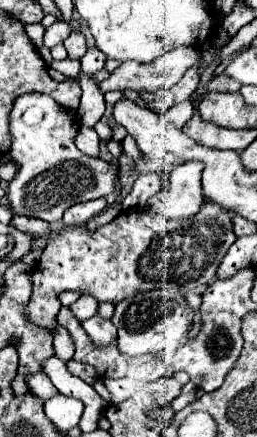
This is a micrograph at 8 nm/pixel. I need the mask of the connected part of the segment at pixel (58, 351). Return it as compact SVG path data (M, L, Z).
M57 326L57 330L55 330L55 356L61 358L61 360L65 360L65 362L69 362L71 356L73 356L73 352L75 352L75 348L73 348L71 338L67 336L65 328Z

